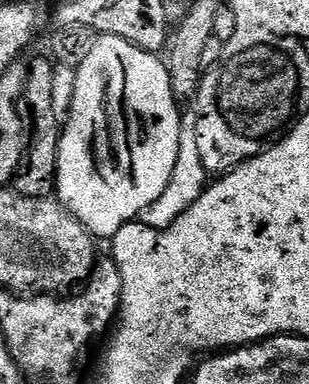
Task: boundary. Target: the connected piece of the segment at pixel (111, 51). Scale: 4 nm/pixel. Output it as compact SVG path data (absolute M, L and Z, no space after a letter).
M104 35L98 36L89 49L89 54L83 59L83 63L76 66L76 73L74 102L71 103L69 118L64 120L61 142L57 148L55 197L68 209L71 215L75 215L75 219L79 219L79 223L83 223L85 230L92 233L94 238L101 239L101 237L105 237L105 239L112 239L119 231L119 227L123 227L128 221L138 220L142 211L147 207L151 207L151 203L155 203L155 199L159 199L159 195L163 195L163 191L171 179L171 171L175 171L175 159L179 159L179 135L181 134L183 113L182 110L177 110L179 102L171 91L171 79L165 70L164 60L156 53L148 53L132 45L127 39L106 37Z

